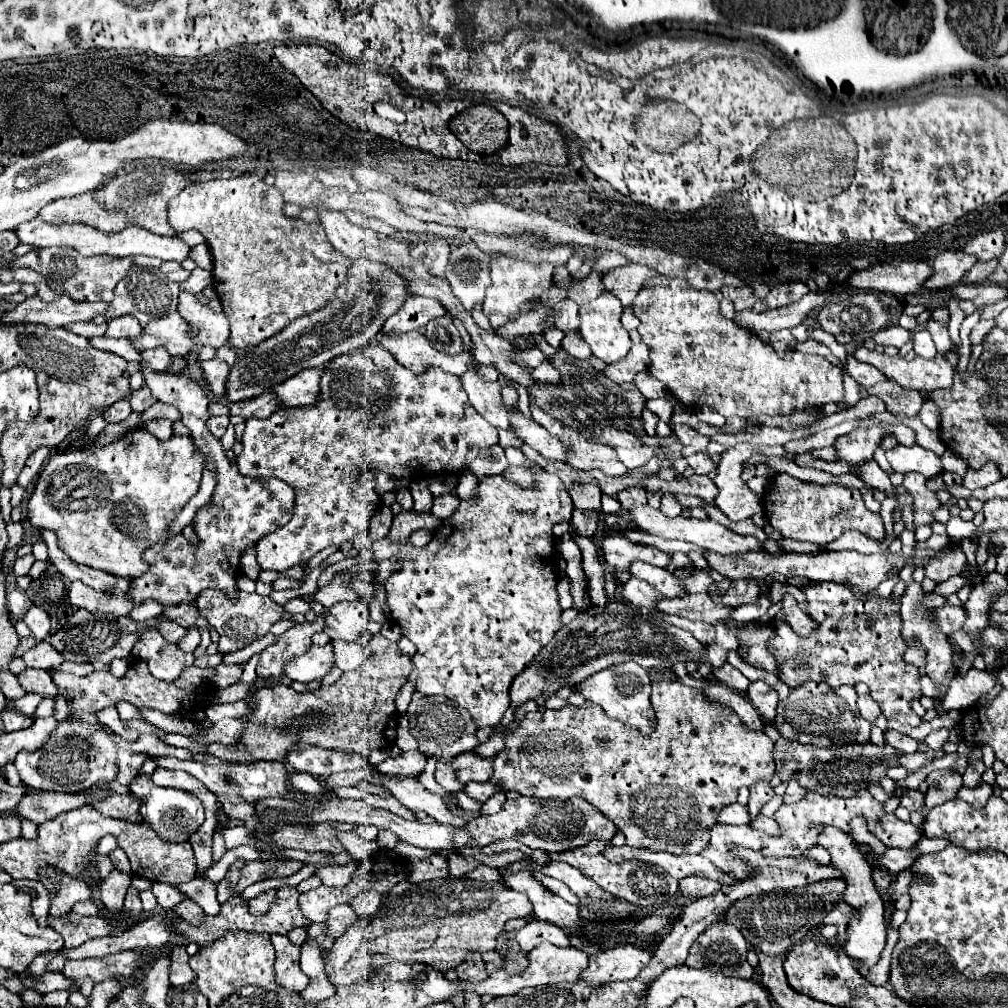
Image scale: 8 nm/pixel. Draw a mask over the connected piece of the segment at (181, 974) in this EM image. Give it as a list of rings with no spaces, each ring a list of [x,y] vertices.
[[[175,945],[171,949],[171,973],[169,981],[171,985],[185,985],[195,979],[193,969],[189,967],[189,955],[185,951],[185,945]]]

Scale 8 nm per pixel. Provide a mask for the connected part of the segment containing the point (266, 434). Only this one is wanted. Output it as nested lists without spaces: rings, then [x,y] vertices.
[[[365,345],[337,355],[325,365],[321,393],[317,395],[315,405],[283,407],[269,419],[247,419],[243,433],[245,447],[237,457],[239,473],[245,477],[277,477],[287,481],[295,491],[291,521],[257,541],[257,563],[261,569],[287,571],[289,567],[309,561],[327,545],[339,547],[345,541],[353,541],[359,533],[365,533],[371,517],[381,505],[381,497],[375,493],[377,473],[388,473],[393,479],[410,478],[411,481],[461,473],[461,469],[465,471],[481,451],[495,443],[497,429],[469,405],[459,377],[439,367],[413,373],[379,345]]]

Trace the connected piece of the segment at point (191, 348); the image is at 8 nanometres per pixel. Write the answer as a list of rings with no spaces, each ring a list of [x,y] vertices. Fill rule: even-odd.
[[[169,313],[157,321],[151,321],[145,327],[145,333],[137,339],[131,339],[133,345],[141,351],[153,349],[153,347],[165,347],[171,355],[181,357],[189,353],[197,353],[199,347],[193,343],[193,329],[187,321],[181,319],[181,315]]]

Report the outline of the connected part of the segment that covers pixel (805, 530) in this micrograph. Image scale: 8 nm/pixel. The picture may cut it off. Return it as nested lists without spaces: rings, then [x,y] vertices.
[[[779,473],[771,481],[767,497],[763,497],[763,507],[765,507],[767,521],[775,529],[779,529],[785,539],[827,545],[833,539],[841,537],[845,531],[857,529],[879,543],[885,541],[885,525],[881,515],[865,507],[861,493],[857,489],[843,487],[837,483],[821,485],[821,483],[795,479],[787,473]]]

